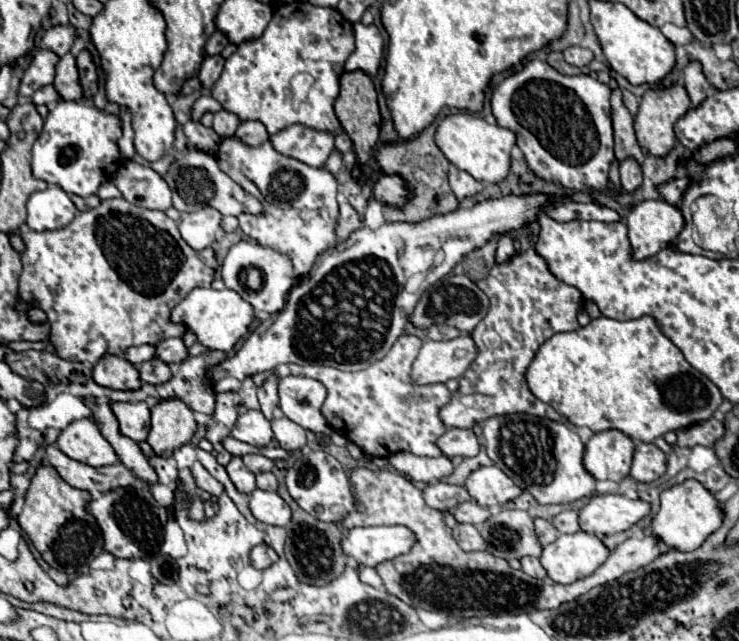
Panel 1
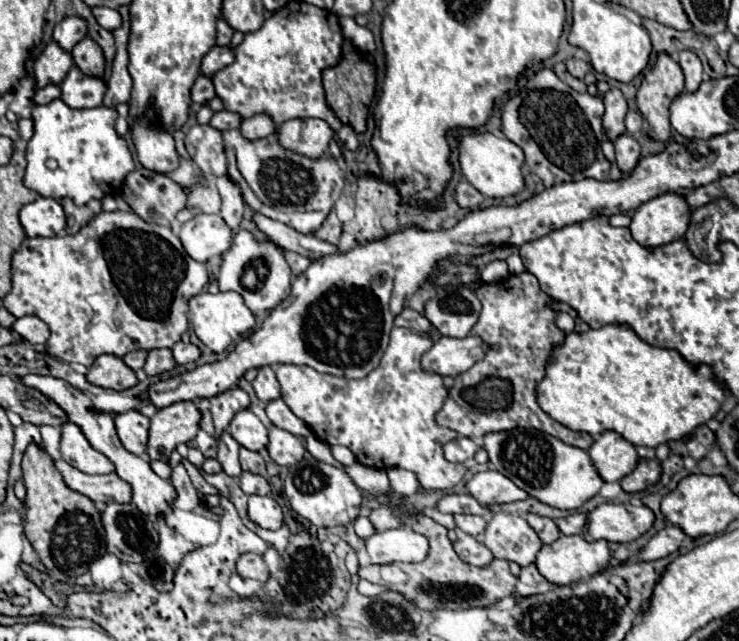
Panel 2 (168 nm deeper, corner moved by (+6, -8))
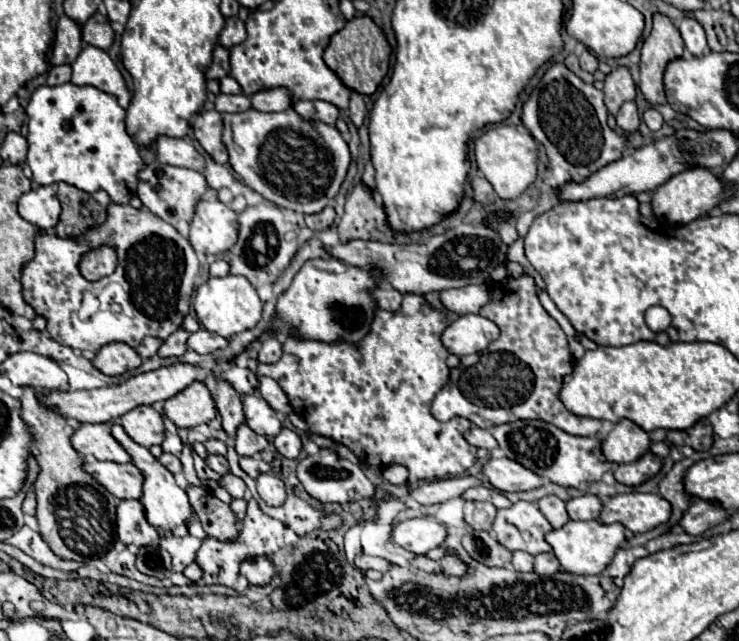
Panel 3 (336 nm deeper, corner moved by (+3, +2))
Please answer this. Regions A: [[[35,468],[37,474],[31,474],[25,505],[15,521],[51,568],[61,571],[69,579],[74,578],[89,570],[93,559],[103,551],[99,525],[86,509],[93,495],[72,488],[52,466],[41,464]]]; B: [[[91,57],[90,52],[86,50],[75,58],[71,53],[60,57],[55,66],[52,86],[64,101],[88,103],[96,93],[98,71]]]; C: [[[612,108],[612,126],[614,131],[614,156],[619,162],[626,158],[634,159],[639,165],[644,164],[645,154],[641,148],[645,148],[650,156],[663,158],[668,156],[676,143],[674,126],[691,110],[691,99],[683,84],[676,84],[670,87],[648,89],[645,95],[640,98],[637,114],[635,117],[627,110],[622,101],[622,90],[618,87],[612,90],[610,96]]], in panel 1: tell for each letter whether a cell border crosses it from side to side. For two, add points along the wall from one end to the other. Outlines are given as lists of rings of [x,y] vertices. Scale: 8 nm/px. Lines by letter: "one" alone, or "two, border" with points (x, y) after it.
A: one
B: two, border (75, 58), (77, 80), (83, 95), (89, 100)
C: two, border (634, 117), (633, 131), (636, 142), (641, 147)

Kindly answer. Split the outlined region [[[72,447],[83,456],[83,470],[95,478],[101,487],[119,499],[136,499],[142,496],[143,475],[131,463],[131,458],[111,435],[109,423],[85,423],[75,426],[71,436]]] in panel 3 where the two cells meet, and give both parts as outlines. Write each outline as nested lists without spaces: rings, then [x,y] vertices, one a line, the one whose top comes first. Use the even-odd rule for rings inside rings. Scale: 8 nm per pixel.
[[[109,423],[76,425],[71,443],[83,458],[93,457],[107,462],[131,463],[131,458],[124,447],[112,437]]]
[[[87,457],[83,458],[82,466],[116,498],[139,500],[142,496],[143,475],[134,463],[107,462]]]

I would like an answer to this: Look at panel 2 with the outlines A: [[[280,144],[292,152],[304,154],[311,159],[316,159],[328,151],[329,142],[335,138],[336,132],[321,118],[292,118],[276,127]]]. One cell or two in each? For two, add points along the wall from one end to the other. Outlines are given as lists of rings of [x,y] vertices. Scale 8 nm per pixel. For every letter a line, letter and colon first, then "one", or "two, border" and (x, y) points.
A: one

